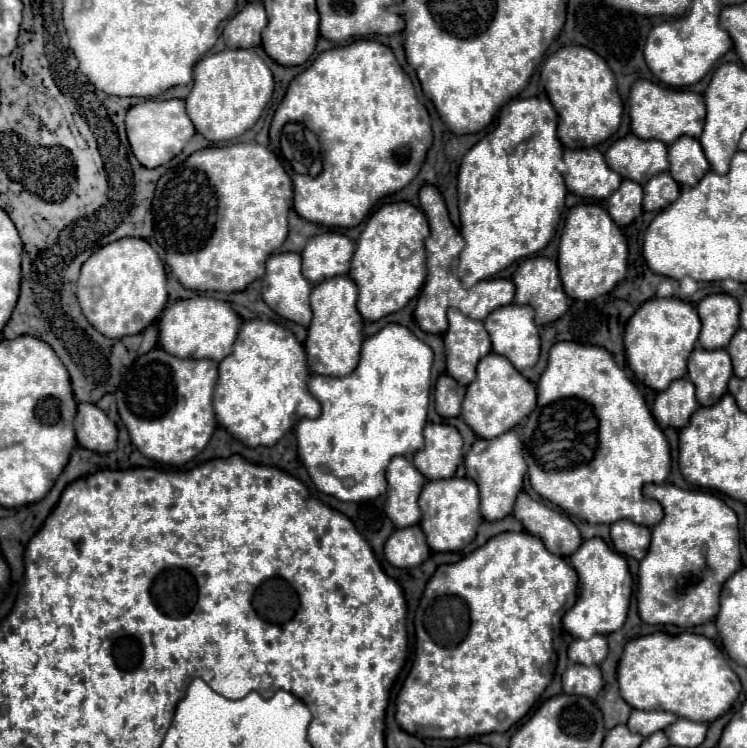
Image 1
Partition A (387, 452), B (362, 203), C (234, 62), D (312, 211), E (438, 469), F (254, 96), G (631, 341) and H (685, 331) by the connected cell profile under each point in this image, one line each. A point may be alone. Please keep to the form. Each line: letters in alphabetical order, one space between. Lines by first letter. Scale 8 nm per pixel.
A
B D
C F
E
G H

